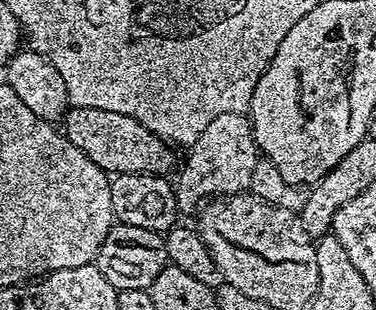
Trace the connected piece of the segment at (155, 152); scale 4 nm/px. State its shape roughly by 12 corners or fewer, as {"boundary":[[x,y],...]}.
{"boundary":[[70,108],[66,139],[107,175],[168,174],[173,149],[150,126]]}

